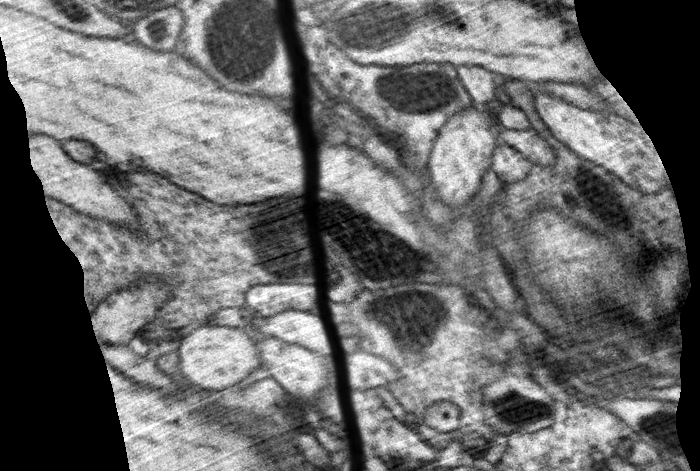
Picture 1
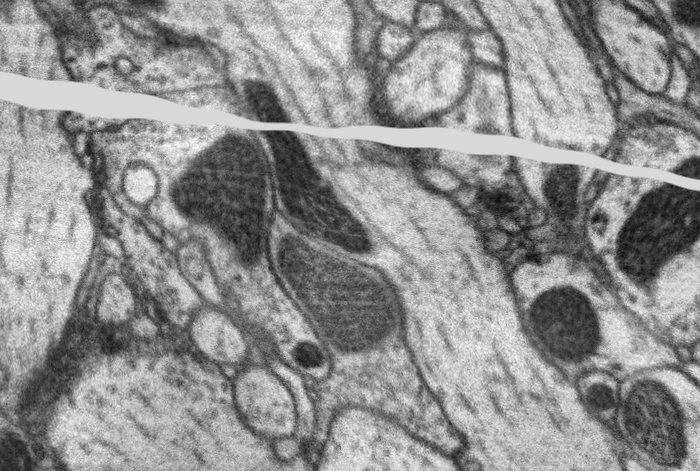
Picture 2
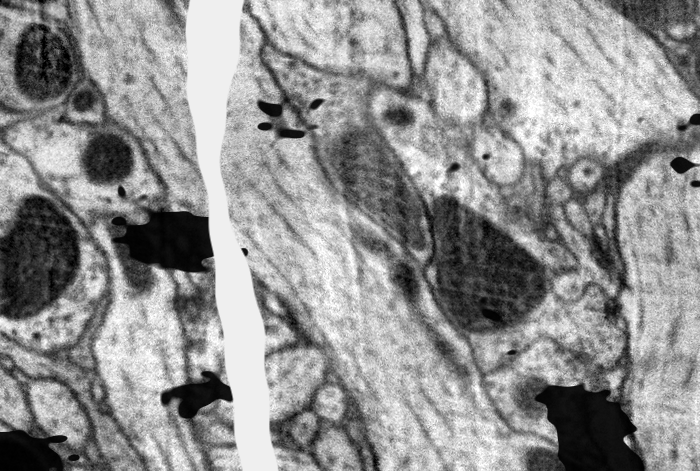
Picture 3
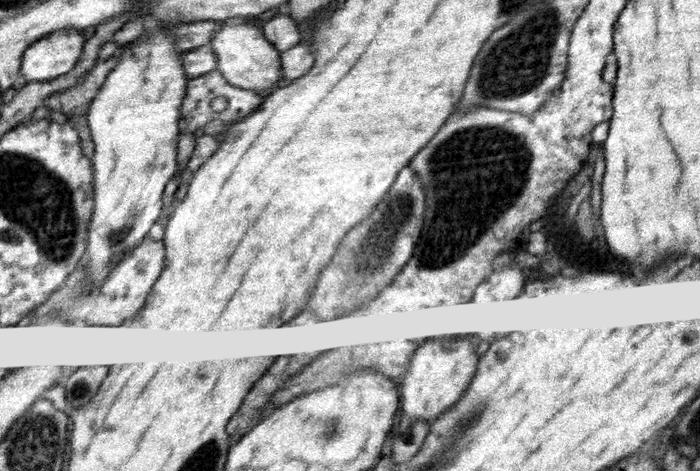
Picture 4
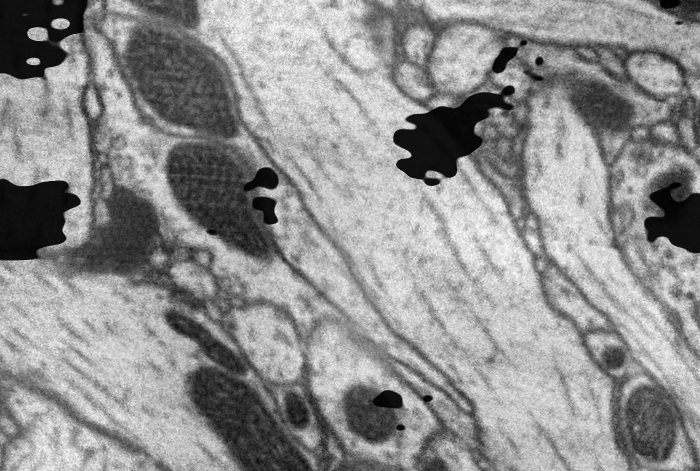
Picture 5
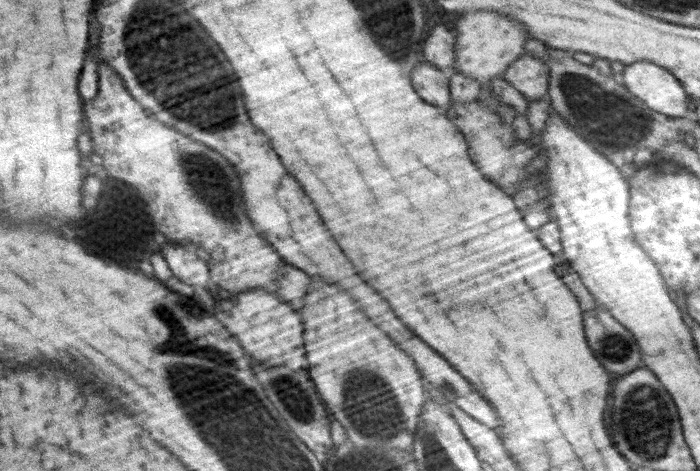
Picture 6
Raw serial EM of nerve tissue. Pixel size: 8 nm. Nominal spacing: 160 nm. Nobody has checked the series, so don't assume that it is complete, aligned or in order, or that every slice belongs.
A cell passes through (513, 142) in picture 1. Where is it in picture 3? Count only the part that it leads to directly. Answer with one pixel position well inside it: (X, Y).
(336, 451)

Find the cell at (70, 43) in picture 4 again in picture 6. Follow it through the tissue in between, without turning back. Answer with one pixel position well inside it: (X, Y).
(655, 87)

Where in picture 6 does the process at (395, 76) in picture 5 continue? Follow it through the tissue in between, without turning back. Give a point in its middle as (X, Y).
(431, 85)

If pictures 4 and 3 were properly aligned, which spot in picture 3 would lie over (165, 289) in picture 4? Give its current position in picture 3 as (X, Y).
(153, 161)

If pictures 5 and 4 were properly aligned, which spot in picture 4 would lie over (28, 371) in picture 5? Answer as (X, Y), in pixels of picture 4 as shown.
(666, 394)

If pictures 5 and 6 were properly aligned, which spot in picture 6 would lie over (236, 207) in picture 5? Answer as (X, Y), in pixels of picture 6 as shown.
(239, 212)

